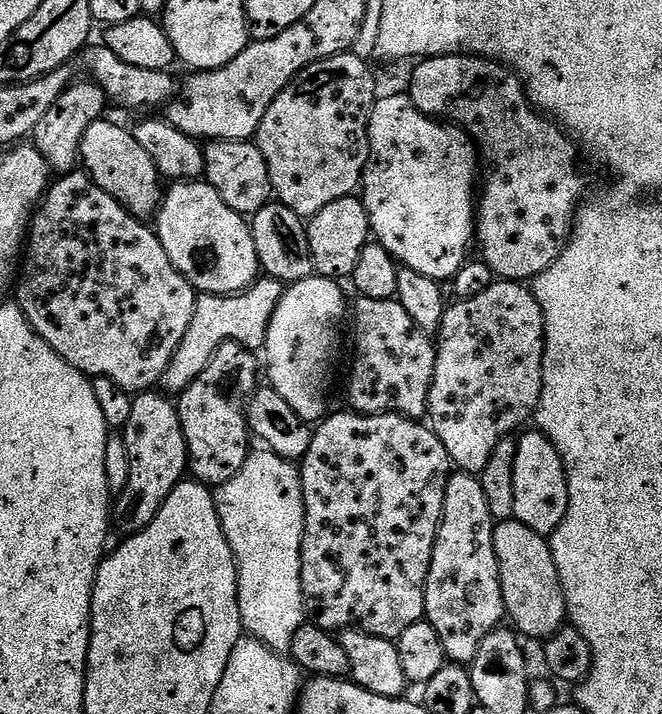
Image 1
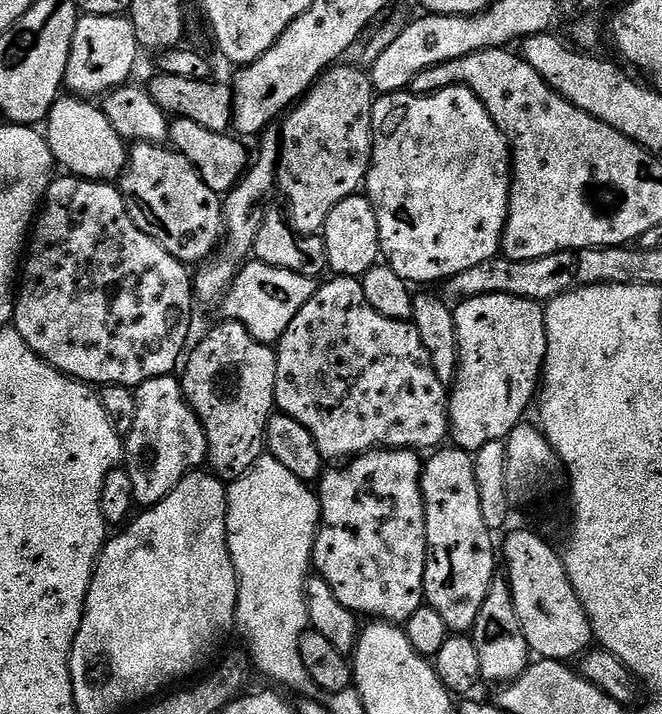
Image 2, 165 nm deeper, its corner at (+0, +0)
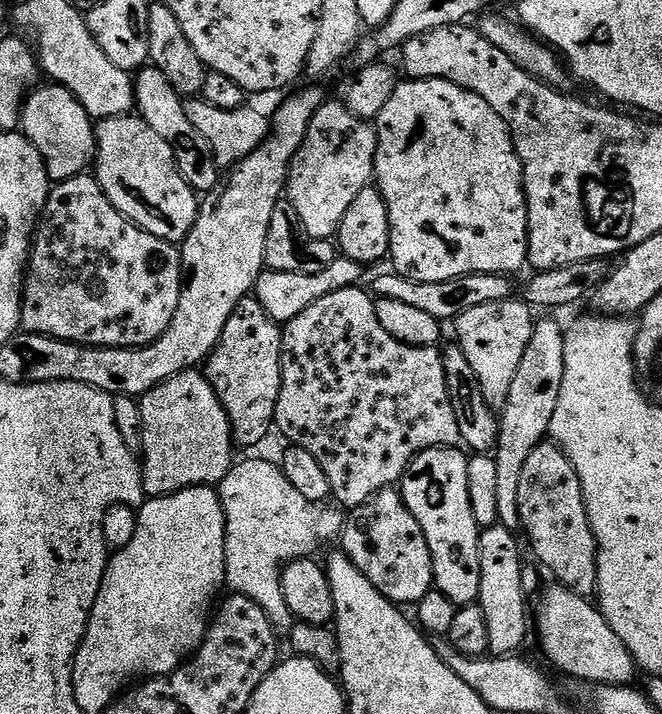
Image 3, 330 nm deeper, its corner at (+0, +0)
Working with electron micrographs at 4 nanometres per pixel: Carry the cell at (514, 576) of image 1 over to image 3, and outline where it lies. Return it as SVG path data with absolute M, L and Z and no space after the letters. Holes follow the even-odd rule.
M553 583L540 600L540 613L534 616L534 632L540 635L540 648L544 656L560 672L585 680L588 686L597 684L631 685L638 673L638 665L630 650L610 630L606 618L591 599L566 590L561 584Z

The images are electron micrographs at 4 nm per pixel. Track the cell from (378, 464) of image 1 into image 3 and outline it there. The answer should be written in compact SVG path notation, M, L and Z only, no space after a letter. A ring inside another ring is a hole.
M395 487L379 492L377 496L351 509L345 519L344 530L338 537L342 550L358 566L379 592L397 606L415 606L426 594L433 591L434 566L426 534L414 514L404 505L404 498Z

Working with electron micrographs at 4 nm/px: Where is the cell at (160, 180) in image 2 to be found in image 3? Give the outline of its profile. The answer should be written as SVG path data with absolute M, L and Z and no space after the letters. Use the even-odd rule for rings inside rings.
M136 114L101 120L95 129L94 175L106 198L126 219L154 234L154 238L179 245L190 234L200 213L201 201L196 189L181 178L170 142L150 130L147 122Z

